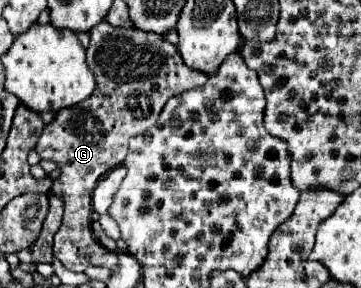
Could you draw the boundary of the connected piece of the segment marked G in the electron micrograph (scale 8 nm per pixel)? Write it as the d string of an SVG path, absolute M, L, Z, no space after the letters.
M99 22L99 26L93 26L93 30L89 32L91 42L87 48L87 66L91 68L91 72L95 74L97 86L95 92L79 102L77 106L59 110L53 118L51 124L45 126L45 130L41 132L41 138L37 140L37 154L41 158L53 160L57 162L61 176L57 180L53 180L51 192L63 198L65 204L65 214L63 214L63 224L55 234L55 242L53 242L53 256L69 270L73 272L85 272L85 268L89 264L95 266L107 266L107 268L115 268L117 266L117 258L113 252L109 252L107 248L103 248L91 230L91 194L97 186L97 180L111 172L113 168L121 166L125 156L127 156L127 148L129 148L129 138L149 130L159 114L161 108L167 104L169 98L191 90L191 88L199 88L203 86L203 82L207 80L207 74L197 74L197 70L189 70L189 66L185 66L179 50L161 34L157 32L145 32L139 30L135 26L111 26L109 22Z

